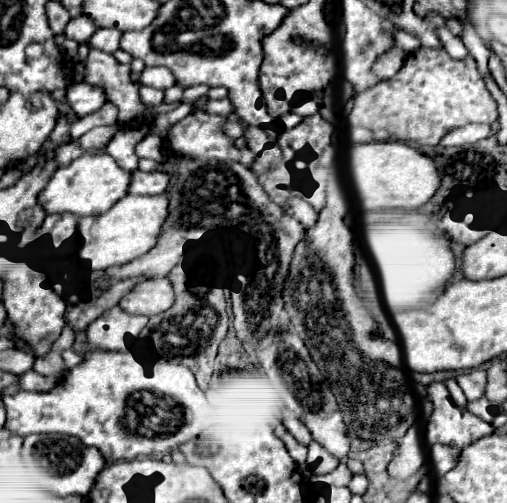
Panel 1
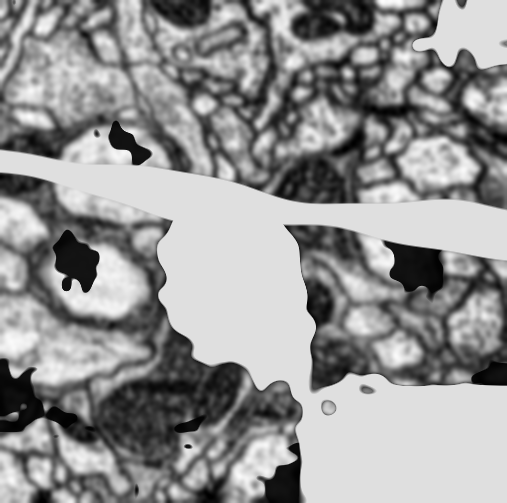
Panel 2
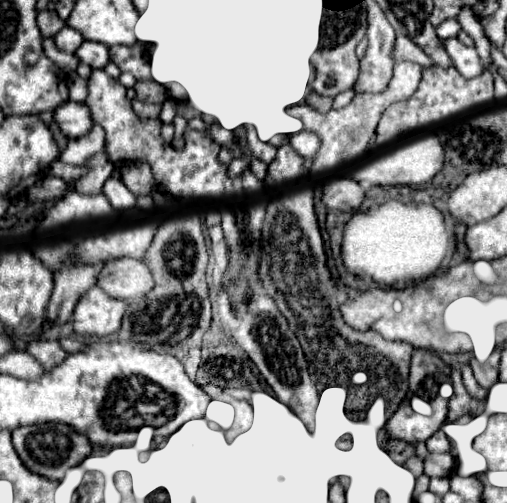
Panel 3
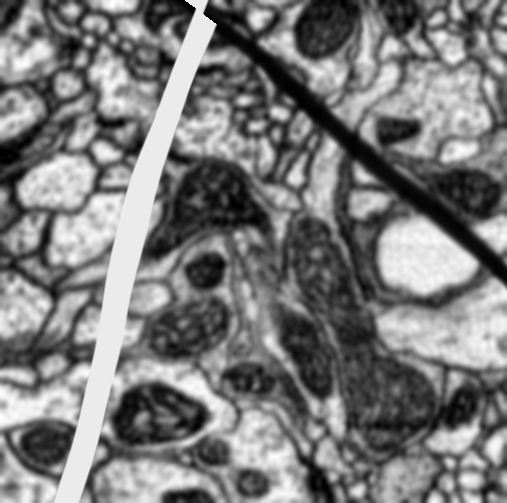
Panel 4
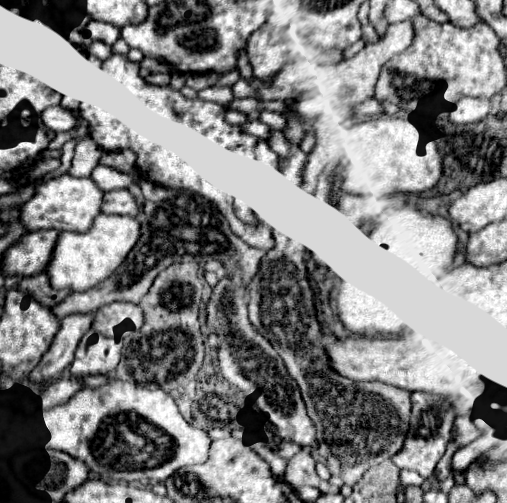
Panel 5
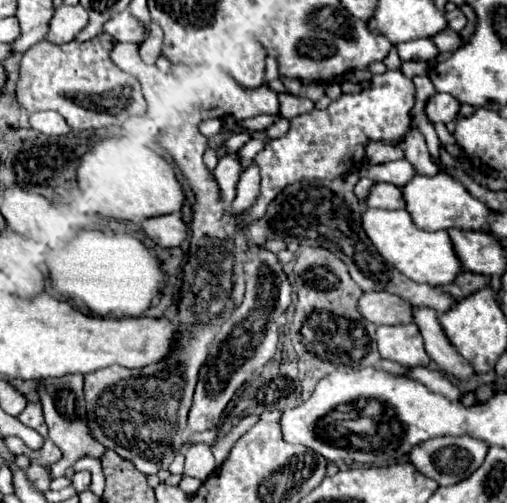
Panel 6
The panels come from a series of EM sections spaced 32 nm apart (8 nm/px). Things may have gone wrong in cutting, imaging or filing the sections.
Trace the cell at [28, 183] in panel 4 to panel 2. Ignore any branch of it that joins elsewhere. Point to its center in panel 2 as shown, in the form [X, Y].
[435, 163]

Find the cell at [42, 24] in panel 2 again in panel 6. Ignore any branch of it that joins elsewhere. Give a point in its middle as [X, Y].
[67, 21]

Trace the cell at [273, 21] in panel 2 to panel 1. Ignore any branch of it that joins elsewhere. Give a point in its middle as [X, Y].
[209, 36]

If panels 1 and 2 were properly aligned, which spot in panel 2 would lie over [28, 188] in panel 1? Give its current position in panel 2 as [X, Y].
[491, 160]

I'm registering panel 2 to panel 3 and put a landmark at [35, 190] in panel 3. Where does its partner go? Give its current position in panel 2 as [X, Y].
[482, 132]

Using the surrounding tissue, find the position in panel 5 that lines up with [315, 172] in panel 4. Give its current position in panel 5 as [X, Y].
[314, 175]

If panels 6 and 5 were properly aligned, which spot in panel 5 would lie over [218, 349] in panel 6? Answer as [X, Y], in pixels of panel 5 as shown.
[275, 366]

